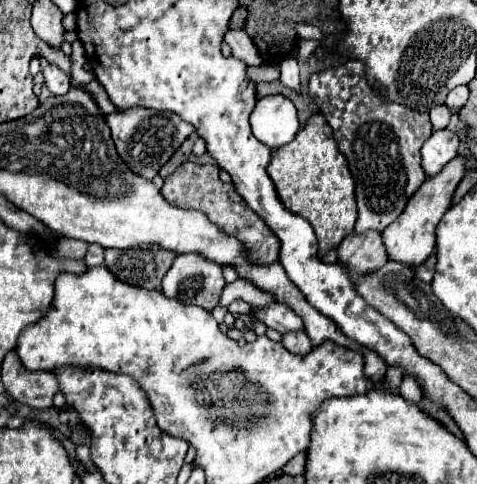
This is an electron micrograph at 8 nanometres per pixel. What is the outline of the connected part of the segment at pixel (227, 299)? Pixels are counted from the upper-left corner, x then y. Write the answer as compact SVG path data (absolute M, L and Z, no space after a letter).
M237 279L237 281L229 283L229 285L225 285L219 303L229 307L237 299L249 303L251 307L255 307L255 305L269 305L269 303L275 301L269 293L263 293L261 289L257 289L255 285L251 285L249 281L243 281L243 279Z

